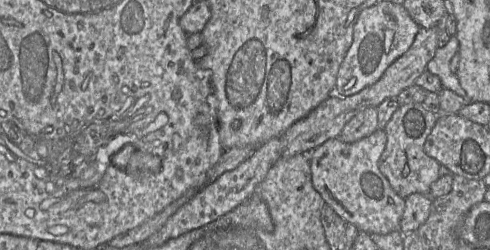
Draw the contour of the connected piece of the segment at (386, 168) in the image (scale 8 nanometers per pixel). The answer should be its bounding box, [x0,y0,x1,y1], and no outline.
[378,104,441,199]

